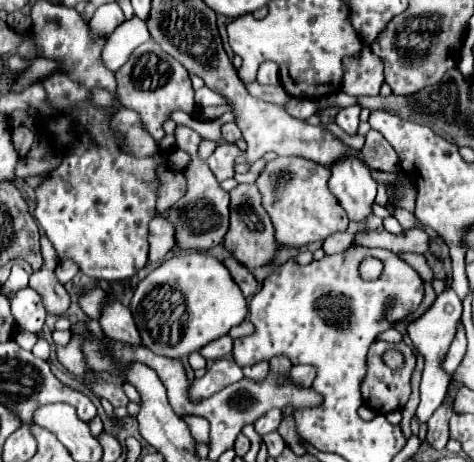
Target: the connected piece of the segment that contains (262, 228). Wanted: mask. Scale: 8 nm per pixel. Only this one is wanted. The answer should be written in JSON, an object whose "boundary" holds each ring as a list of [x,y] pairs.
{"boundary":[[[254,183],[238,185],[230,191],[230,229],[224,237],[224,249],[236,257],[240,263],[248,267],[258,267],[270,263],[272,255],[276,253],[276,239],[274,229],[270,223],[268,213],[262,207],[262,195]]]}

